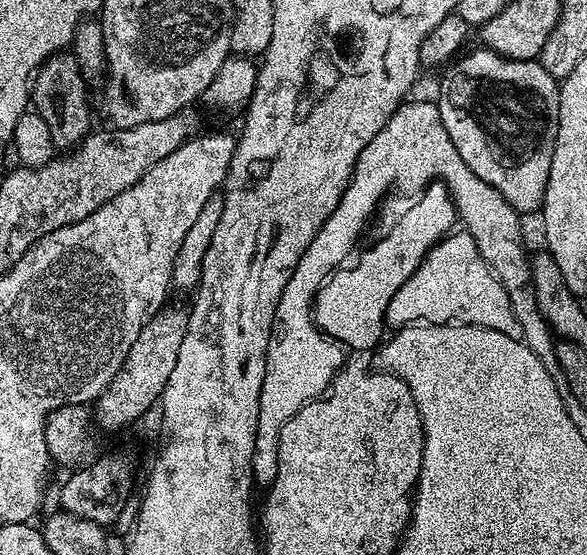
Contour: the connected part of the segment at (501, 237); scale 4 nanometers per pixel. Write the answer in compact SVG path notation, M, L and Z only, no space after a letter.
M405 101L398 107L394 116L386 120L382 132L378 132L378 136L374 136L374 140L362 148L362 156L358 156L358 164L338 208L330 212L326 224L318 228L318 236L314 236L306 252L302 252L278 300L266 356L266 376L262 380L260 393L256 451L252 457L252 476L257 487L271 486L278 474L279 434L283 425L306 403L320 398L329 389L338 369L346 361L340 343L316 328L312 303L320 285L330 277L333 270L343 267L349 261L348 253L351 252L352 245L359 240L364 225L368 222L368 226L373 221L378 207L385 201L384 193L387 190L420 192L433 180L443 182L456 203L463 229L474 236L478 252L488 254L486 264L489 268L496 266L496 270L500 270L500 275L496 278L498 281L504 278L502 288L508 286L506 292L512 293L510 308L516 306L514 316L520 314L520 318L524 318L519 337L522 339L528 334L526 338L532 338L531 346L536 346L536 350L544 346L544 338L554 338L548 329L548 322L540 314L534 288L528 290L528 284L532 281L532 263L528 254L520 258L520 253L526 250L525 243L516 246L516 231L522 228L521 215L512 218L512 213L517 210L504 199L502 192L486 184L482 176L474 176L474 172L470 172L466 160L458 156L458 148L454 148L450 132L446 132L442 124L440 109L435 101L412 101Z

